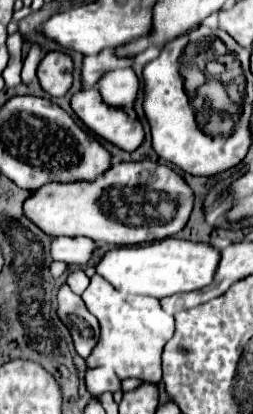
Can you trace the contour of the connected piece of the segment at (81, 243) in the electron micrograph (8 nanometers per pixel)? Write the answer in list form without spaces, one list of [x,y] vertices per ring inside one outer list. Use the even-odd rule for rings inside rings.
[[[54,237],[50,255],[54,261],[64,261],[68,265],[86,265],[92,261],[98,243],[88,237]]]

